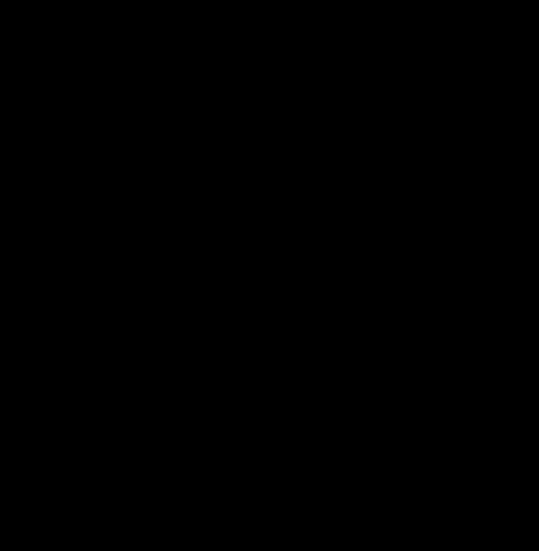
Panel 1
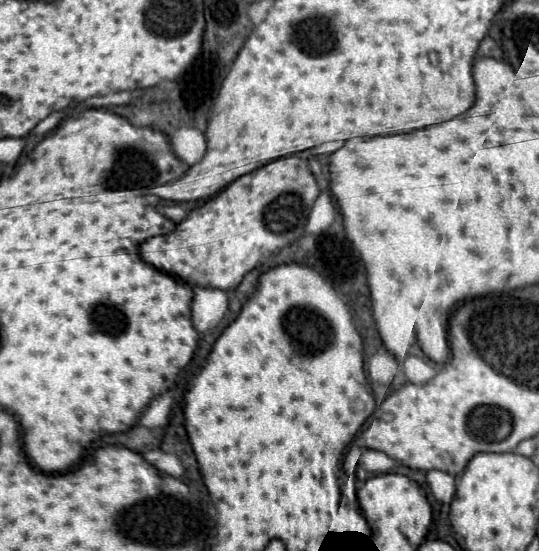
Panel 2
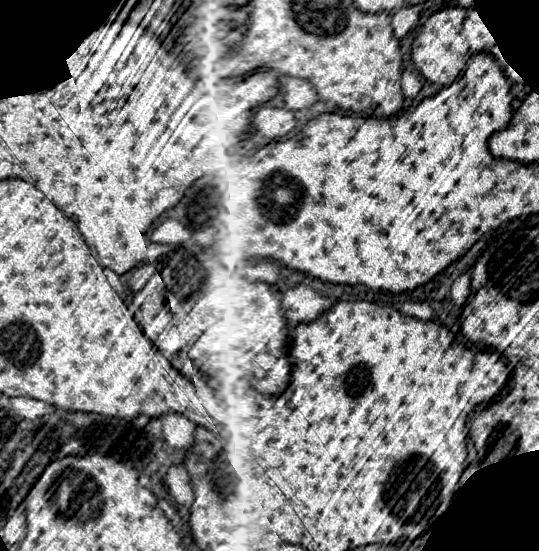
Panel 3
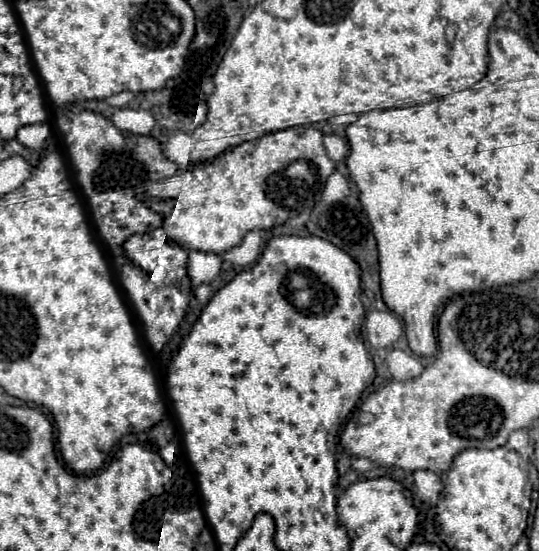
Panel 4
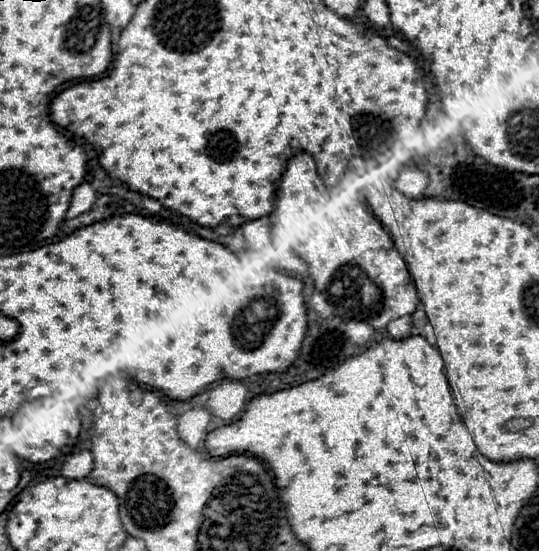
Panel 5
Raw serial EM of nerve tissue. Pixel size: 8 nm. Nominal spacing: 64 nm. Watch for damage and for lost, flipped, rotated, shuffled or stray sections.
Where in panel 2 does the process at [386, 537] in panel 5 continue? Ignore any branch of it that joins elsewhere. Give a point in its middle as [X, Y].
[427, 205]

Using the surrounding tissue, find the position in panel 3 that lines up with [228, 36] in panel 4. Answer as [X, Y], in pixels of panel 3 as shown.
[89, 416]

